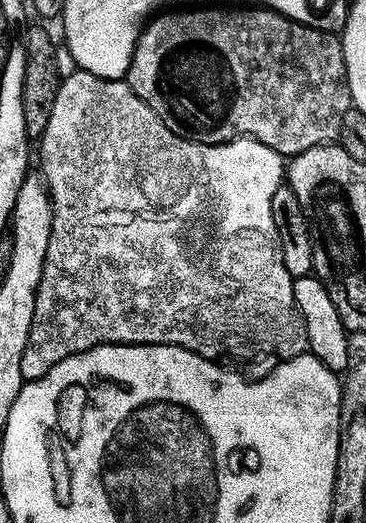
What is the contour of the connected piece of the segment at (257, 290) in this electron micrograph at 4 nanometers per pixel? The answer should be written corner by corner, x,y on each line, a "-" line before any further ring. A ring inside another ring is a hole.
78,68
72,69
72,71
68,78
66,75
60,81
56,98
53,100
51,115
41,137
41,145
43,144
43,171
41,171
41,174
45,179
47,195
51,197
51,231
49,232
49,252
45,256
45,268
41,276
41,284
37,288
37,300
33,308
33,324
29,328
29,340
25,344
25,356
21,356
21,376
25,380
45,376
45,372
49,372
49,368
61,364
61,360
65,360
74,354
91,350
95,346
180,346
186,350
192,350
195,354
201,355
202,358
210,358
212,360
222,359
222,354
233,353
235,346
256,346
263,354
276,354
276,359
279,360
296,358
297,355
304,353
307,350
305,320
295,303
295,297
293,296
295,279
285,268
283,257
281,256
283,243
279,240
277,224
273,224
273,192
277,192
277,188
284,185
285,182
284,155
278,154
276,150
269,148
265,144
261,144
256,138
246,136
234,138
231,142
218,142
212,146
204,142
191,142
189,139
169,132
169,128
165,128
161,116
157,116
157,112
153,112
153,108
149,108
149,104
145,104
145,100
141,100
133,93
131,85
126,80
93,76
93,72

